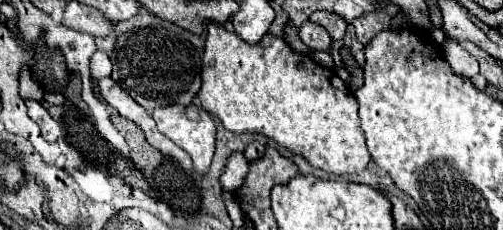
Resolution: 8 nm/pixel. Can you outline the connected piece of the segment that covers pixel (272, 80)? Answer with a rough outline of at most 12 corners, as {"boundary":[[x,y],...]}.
{"boundary":[[210,23],[204,111],[334,175],[370,161],[334,71]]}

